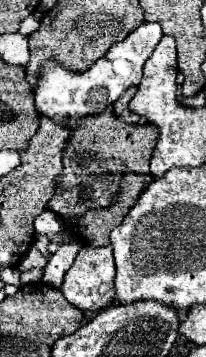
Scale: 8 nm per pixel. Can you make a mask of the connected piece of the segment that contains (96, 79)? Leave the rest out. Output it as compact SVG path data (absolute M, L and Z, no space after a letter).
M144 23L136 31L132 31L128 39L116 43L116 47L112 47L102 59L98 59L94 65L90 65L82 73L74 73L56 61L44 61L36 73L36 79L38 79L34 87L36 109L48 119L56 121L58 125L64 125L70 131L78 123L78 119L104 111L130 85L140 83L144 63L152 55L154 47L160 43L162 35L164 33L162 33L160 23Z

